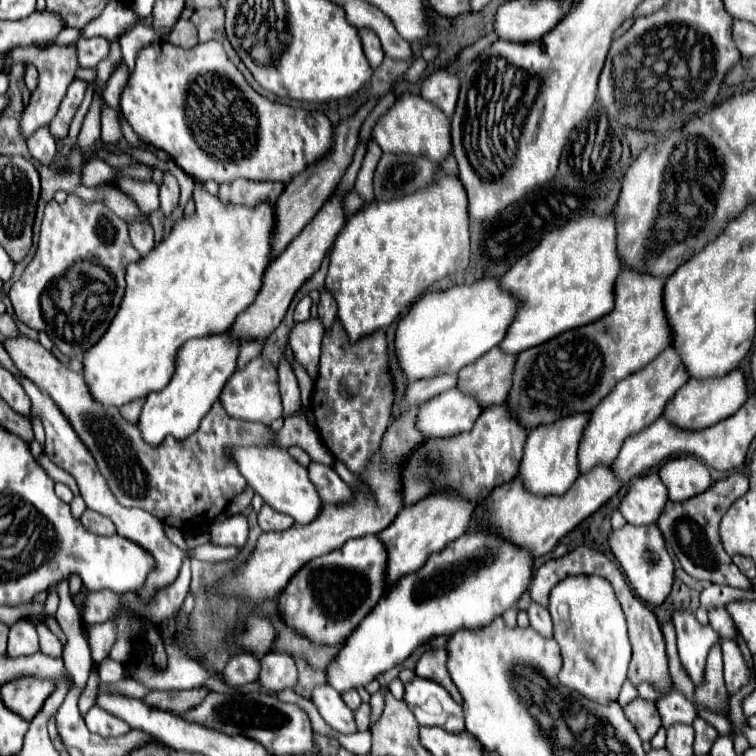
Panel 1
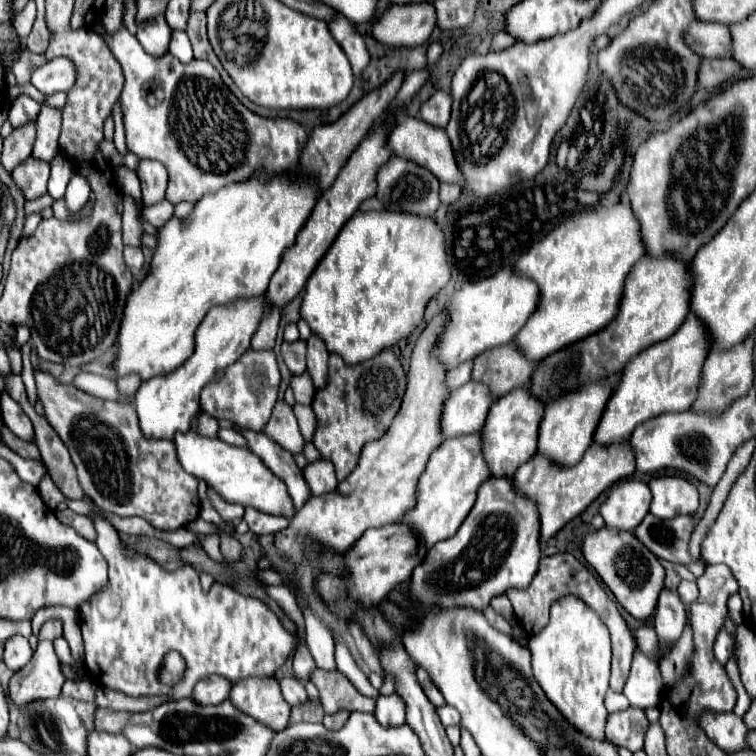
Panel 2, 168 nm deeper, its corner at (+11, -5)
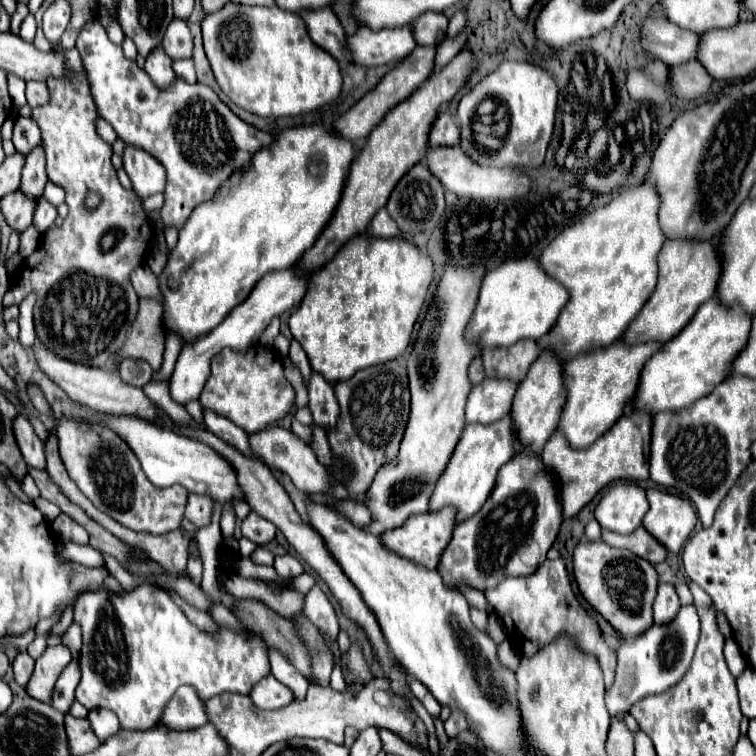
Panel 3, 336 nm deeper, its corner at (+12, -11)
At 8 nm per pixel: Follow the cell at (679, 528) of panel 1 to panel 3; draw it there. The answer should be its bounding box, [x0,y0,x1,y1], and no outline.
[602,526,668,564]

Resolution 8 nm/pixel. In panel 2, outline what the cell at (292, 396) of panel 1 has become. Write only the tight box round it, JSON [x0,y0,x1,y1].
[263,400,303,454]

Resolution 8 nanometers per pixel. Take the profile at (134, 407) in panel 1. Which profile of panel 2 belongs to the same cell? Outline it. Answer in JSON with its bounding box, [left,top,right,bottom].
[117,374,141,396]

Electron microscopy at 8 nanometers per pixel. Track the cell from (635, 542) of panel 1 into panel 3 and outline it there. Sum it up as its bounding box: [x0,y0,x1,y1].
[574,542,658,638]

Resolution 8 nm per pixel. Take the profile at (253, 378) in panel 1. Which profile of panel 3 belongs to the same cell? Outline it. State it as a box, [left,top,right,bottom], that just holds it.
[200,344,294,434]

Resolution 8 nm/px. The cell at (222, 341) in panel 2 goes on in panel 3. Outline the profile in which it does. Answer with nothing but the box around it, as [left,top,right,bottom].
[170,268,306,406]

